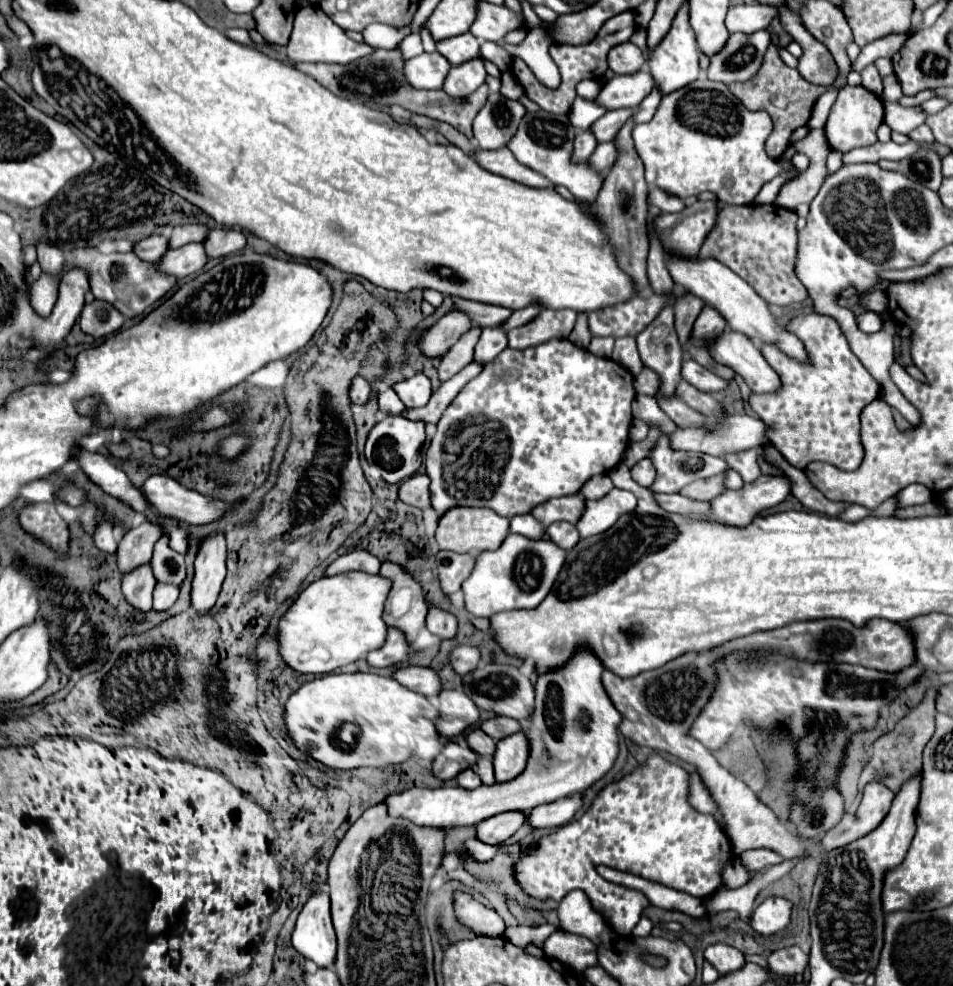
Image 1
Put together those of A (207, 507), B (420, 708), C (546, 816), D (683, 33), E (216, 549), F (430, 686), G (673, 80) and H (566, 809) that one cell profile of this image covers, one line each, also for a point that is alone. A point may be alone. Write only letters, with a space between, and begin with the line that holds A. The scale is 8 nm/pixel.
A
B
C H
D G
E
F

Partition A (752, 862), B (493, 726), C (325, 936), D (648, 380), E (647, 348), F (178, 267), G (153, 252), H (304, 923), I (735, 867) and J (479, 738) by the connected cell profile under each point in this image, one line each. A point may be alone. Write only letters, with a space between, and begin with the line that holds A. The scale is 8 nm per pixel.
A
B
C H
D
E
F
G
I
J

